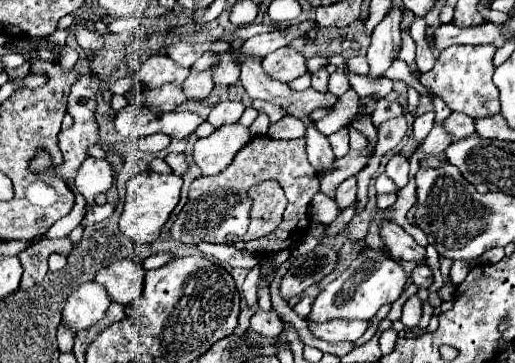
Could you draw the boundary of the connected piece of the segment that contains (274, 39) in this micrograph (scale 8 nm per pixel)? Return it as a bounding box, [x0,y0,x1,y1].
[241,21,315,57]

